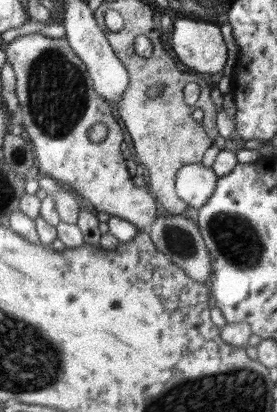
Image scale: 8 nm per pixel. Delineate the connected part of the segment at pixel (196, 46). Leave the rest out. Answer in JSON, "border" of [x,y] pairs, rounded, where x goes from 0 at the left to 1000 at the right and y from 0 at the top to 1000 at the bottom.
{"border":[[[639,44],[625,51],[617,102],[639,146],[690,175],[762,182],[809,170],[823,131],[791,61]]]}

